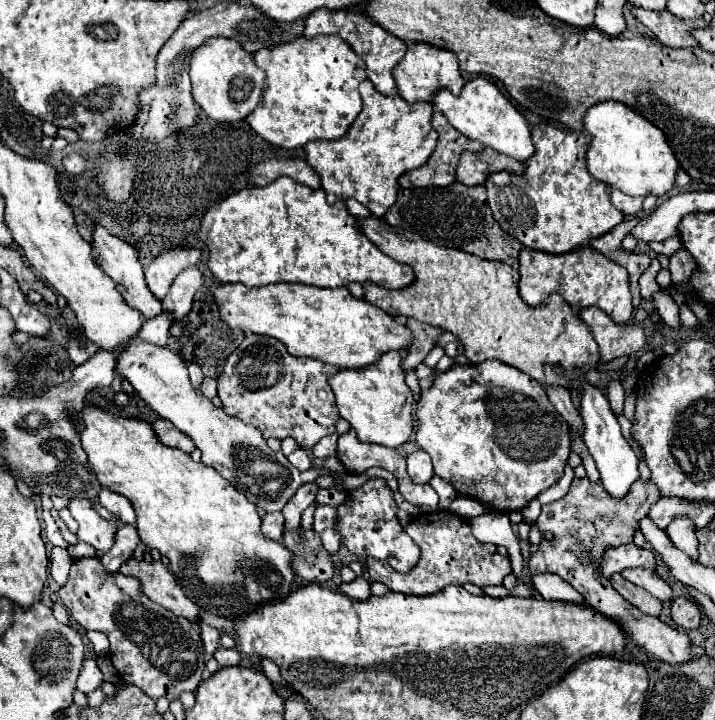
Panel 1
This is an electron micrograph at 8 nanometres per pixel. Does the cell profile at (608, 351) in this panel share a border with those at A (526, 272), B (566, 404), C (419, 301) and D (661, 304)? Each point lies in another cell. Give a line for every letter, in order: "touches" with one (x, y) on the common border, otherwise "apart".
A: touches (605, 312)
B: apart
C: touches (591, 334)
D: apart

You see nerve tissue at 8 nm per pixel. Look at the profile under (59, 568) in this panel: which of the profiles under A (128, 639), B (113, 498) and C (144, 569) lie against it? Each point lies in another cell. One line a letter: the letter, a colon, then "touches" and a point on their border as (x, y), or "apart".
A: touches (68, 575)
B: apart
C: apart

